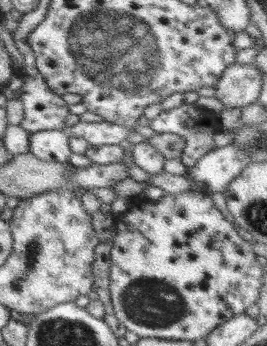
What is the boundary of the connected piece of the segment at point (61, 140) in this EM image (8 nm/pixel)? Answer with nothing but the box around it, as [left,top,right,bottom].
[29,130,71,163]

